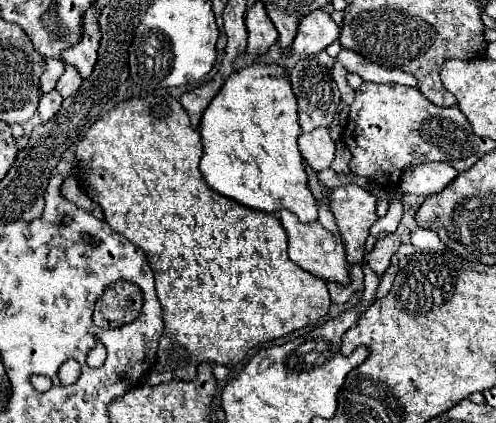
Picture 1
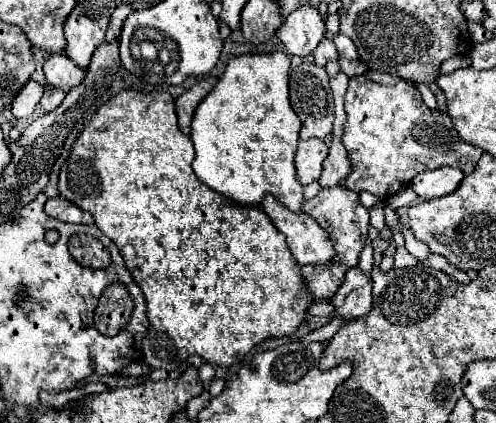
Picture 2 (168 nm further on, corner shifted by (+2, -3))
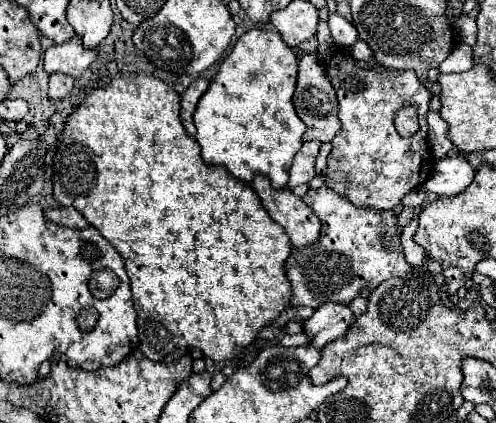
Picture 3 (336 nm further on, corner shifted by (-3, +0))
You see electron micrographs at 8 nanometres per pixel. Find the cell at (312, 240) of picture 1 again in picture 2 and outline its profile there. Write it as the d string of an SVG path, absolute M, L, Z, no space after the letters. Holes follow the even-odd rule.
M267 195L261 203L273 225L287 237L287 245L295 261L303 265L327 265L335 257L335 249L325 229L307 213L293 213L275 197Z

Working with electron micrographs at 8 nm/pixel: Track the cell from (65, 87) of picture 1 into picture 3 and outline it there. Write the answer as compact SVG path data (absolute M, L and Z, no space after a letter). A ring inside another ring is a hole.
M74 36L72 40L64 44L54 44L46 50L44 68L48 74L62 72L72 78L78 78L96 60L96 56L96 50L84 50L80 36Z

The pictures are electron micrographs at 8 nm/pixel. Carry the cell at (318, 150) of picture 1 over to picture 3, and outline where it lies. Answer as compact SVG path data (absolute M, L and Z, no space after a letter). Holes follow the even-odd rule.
M310 140L310 142L302 144L302 148L298 150L298 154L294 156L294 162L290 166L288 188L296 188L300 184L306 184L308 180L312 180L316 176L314 162L316 162L318 150L320 150L320 142L318 140Z

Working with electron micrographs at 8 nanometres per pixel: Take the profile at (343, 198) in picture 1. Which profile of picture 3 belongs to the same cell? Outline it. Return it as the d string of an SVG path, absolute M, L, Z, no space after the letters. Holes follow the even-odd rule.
M328 188L308 190L302 200L316 212L322 222L320 238L312 246L292 248L284 268L292 286L290 306L318 308L324 302L350 304L356 296L368 298L370 292L390 278L404 278L412 266L406 262L398 229L397 216L392 210L360 210L334 194Z

